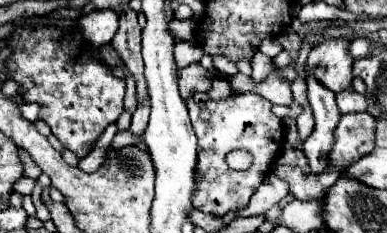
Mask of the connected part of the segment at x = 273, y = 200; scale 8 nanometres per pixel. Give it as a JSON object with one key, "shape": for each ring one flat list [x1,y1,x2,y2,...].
{"shape":[[266,179,260,185,258,193,252,197,250,205,246,209,238,211,236,217,252,217,252,215,264,213,270,207,278,205,286,195,288,195,288,183,286,181,282,181,282,179]]}

